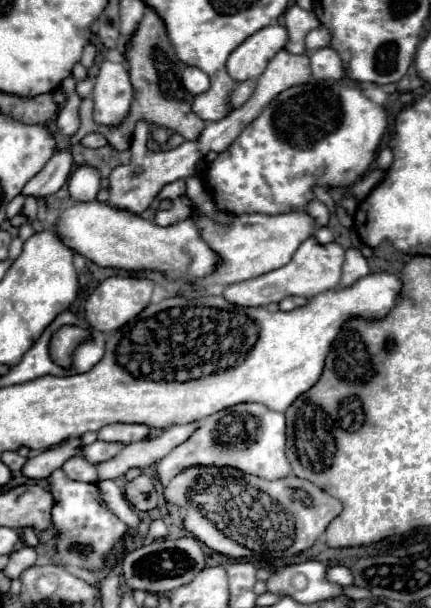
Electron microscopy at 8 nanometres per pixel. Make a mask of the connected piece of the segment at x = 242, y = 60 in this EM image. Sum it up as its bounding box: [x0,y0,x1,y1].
[226,25,288,83]

